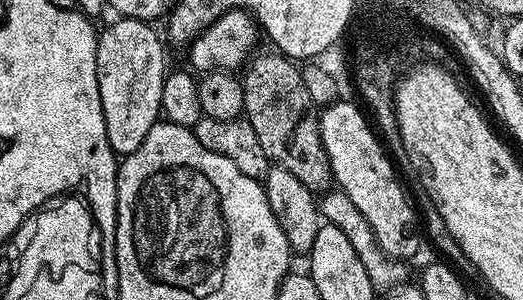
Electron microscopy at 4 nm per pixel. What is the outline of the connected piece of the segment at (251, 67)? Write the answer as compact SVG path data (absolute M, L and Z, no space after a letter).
M278 51L270 52L256 52L248 60L241 77L247 122L257 131L257 140L271 165L285 167L289 175L297 175L297 179L312 191L330 190L333 178L329 155L325 155L321 143L319 118L309 99L309 91L305 91L302 68L292 58Z

